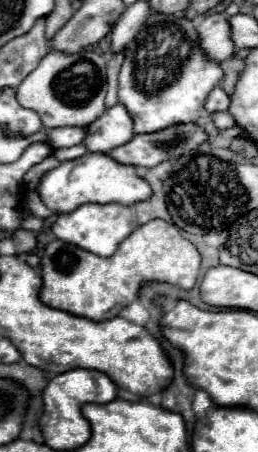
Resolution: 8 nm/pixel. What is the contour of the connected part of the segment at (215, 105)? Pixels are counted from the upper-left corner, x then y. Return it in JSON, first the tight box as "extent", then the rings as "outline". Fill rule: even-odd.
{"extent":[205,86,229,112],"outline":[[[215,86],[205,100],[205,110],[217,112],[217,110],[227,110],[227,108],[229,108],[229,96],[219,86]]]}

